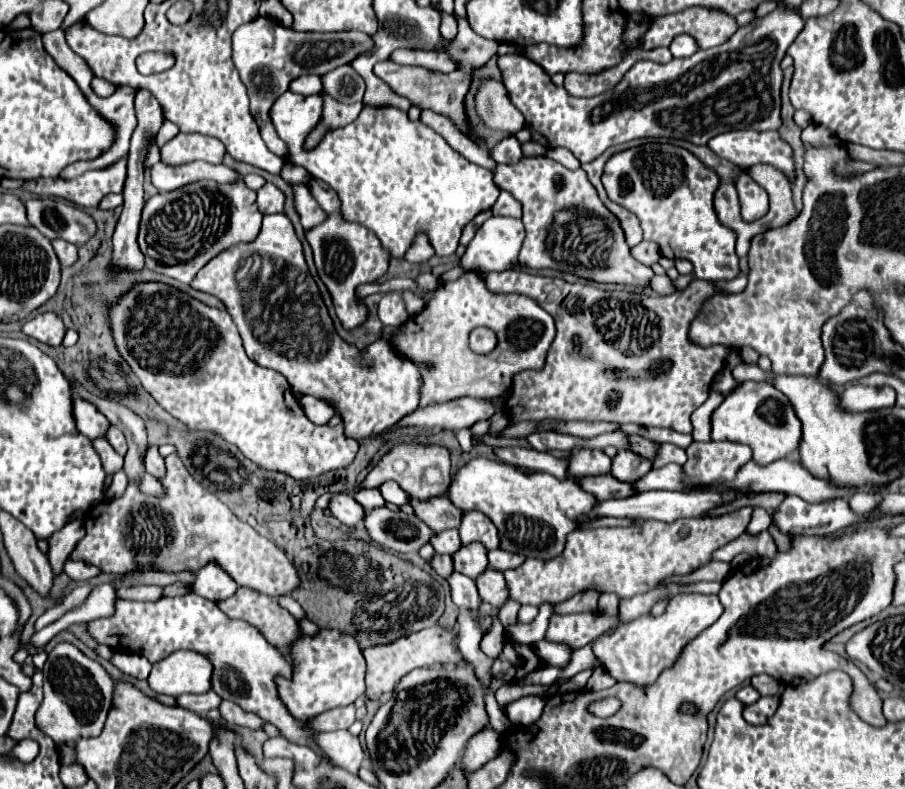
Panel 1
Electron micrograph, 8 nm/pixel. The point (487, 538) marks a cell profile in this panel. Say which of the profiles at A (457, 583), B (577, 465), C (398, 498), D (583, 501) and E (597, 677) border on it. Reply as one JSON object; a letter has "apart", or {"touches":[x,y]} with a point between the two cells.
{"A":"apart","B":"apart","C":"apart","D":{"touches":[489,519]},"E":"apart"}

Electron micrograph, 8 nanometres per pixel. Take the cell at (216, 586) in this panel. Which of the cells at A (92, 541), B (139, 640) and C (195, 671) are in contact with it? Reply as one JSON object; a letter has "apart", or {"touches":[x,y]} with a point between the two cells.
{"A":{"touches":[221,569]},"B":{"touches":[203,597]},"C":"apart"}

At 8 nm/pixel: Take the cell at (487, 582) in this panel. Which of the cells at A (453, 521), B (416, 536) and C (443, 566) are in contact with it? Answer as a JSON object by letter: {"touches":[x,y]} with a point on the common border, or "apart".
{"A":"apart","B":"apart","C":"apart"}

